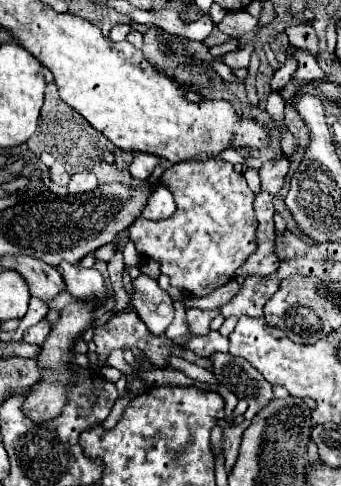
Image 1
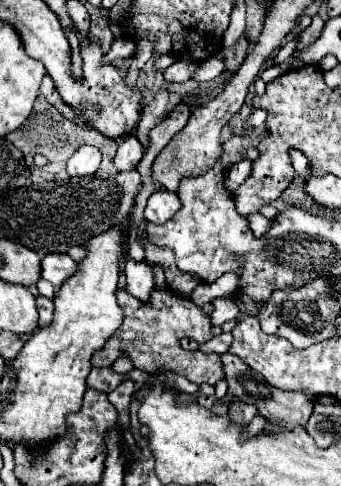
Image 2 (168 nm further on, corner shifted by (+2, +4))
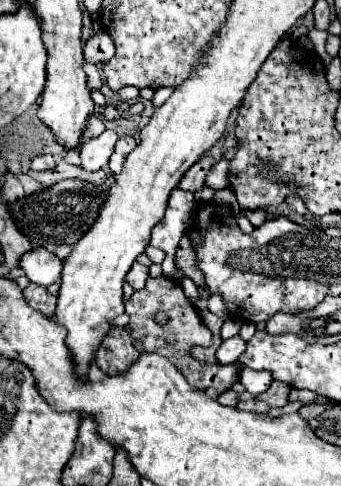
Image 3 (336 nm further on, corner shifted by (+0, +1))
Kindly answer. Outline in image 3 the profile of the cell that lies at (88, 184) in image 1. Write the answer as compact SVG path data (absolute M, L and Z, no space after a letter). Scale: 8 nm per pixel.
M104 131L100 137L86 141L80 147L80 151L78 151L80 153L80 161L82 161L80 167L84 171L98 171L98 169L102 169L108 163L110 155L114 153L116 141L118 141L116 131Z

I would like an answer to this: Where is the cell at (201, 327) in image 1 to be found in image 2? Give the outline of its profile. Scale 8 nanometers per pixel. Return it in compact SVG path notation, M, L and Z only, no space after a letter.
M166 286L156 288L150 296L150 302L138 302L128 292L118 292L118 304L124 308L124 322L118 332L106 342L106 348L96 352L92 358L92 366L108 368L120 356L128 356L134 368L142 372L156 372L160 368L172 370L194 384L210 384L216 386L218 380L224 378L222 360L216 354L202 354L202 352L188 352L180 346L180 340L192 336L196 342L208 342L212 338L212 324L210 318L202 312L200 306L190 302L188 296L180 296L170 292Z

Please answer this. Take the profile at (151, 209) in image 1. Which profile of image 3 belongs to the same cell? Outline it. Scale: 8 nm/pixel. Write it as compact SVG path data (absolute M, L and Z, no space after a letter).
M176 187L170 193L164 219L160 223L156 223L152 229L150 245L154 245L166 253L166 259L162 261L162 269L164 269L166 277L172 275L174 279L180 281L178 269L174 265L174 251L176 251L178 241L182 239L184 231L188 231L188 227L194 223L196 209L198 209L198 201L196 201L194 193L182 191Z

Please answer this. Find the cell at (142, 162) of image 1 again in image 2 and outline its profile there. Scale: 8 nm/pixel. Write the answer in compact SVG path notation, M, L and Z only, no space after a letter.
M128 134L126 138L122 138L118 142L118 150L116 150L116 156L112 158L112 162L118 172L130 172L138 166L142 156L144 156L144 146L140 144L140 140L134 134Z

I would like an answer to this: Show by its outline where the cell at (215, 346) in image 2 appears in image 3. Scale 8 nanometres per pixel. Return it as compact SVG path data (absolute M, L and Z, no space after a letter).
M234 335L234 337L222 341L220 349L216 351L216 359L218 359L218 363L222 363L222 365L226 365L226 363L236 363L238 357L244 353L244 349L246 349L244 339L242 339L240 335Z

